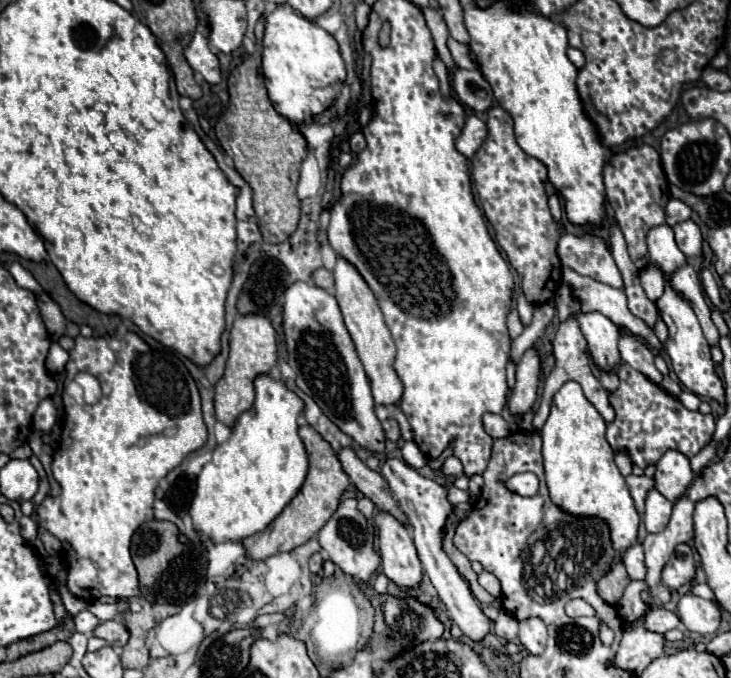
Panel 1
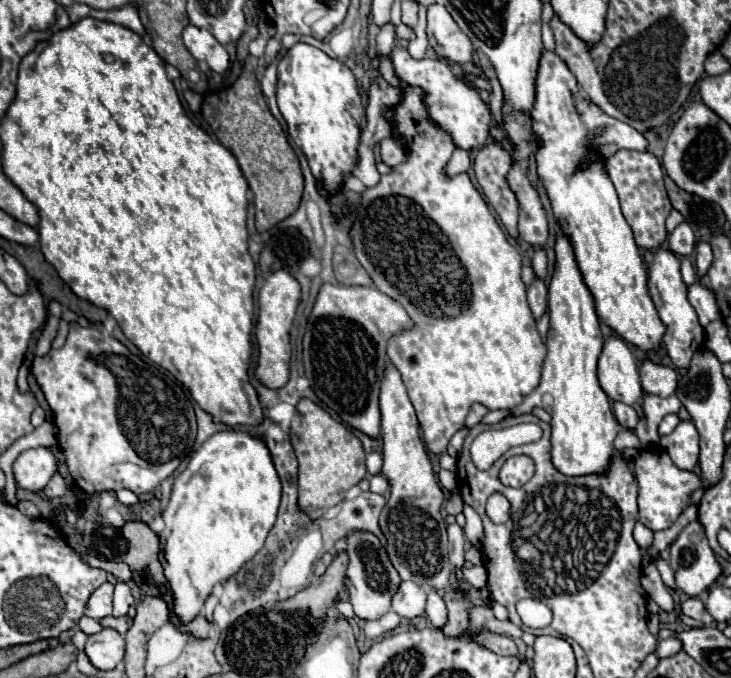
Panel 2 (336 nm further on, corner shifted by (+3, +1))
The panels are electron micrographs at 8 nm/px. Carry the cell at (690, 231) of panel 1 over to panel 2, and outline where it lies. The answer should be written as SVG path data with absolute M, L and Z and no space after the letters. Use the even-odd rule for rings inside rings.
M687 222L679 224L671 234L669 234L669 250L679 254L679 256L689 256L695 250L695 234Z

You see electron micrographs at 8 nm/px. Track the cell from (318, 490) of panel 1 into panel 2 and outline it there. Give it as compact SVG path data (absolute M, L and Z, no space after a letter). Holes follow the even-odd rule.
M309 398L299 400L289 434L299 458L299 506L307 516L315 520L323 516L327 508L339 504L345 498L345 492L365 478L365 450L361 446L361 440L349 428L331 418Z

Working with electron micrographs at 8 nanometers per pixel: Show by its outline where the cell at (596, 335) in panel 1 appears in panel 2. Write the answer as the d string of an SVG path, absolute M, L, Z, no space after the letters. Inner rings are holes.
M611 336L605 340L597 374L601 388L613 402L629 404L636 410L639 419L643 417L639 368L629 346L621 338Z

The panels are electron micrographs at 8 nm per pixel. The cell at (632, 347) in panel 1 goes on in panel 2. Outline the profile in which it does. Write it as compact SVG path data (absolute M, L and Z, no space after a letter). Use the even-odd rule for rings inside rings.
M645 360L641 364L641 386L647 392L655 392L661 398L667 398L675 392L677 388L677 380L675 380L675 372L667 366L661 364L653 364L651 360Z

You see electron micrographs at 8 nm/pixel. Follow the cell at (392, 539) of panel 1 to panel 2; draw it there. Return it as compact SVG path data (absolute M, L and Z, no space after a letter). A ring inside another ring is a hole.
M401 582L397 594L393 596L393 612L401 618L415 620L425 612L425 590L415 582Z

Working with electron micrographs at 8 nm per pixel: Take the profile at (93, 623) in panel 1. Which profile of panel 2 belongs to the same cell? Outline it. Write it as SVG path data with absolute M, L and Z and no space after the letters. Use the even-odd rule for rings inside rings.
M103 582L91 596L85 606L85 616L101 620L111 614L111 604L113 604L113 584Z

